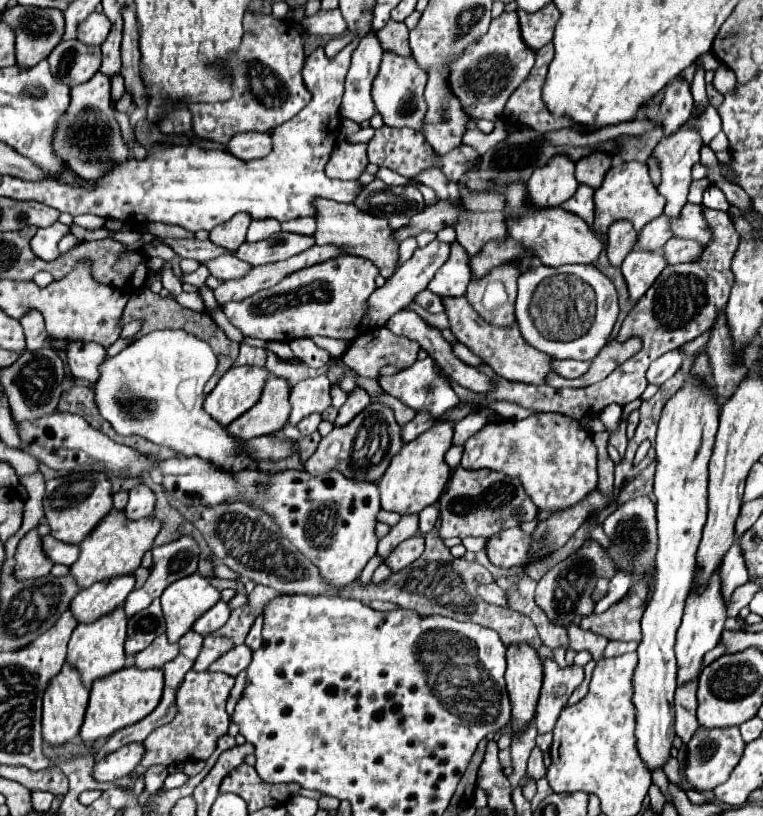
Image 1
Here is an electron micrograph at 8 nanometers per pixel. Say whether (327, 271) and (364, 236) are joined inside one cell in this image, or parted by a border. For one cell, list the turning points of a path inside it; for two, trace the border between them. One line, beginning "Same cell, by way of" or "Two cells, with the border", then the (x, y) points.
Two cells, with the border (347, 255), (369, 258), (380, 269), (380, 275)

